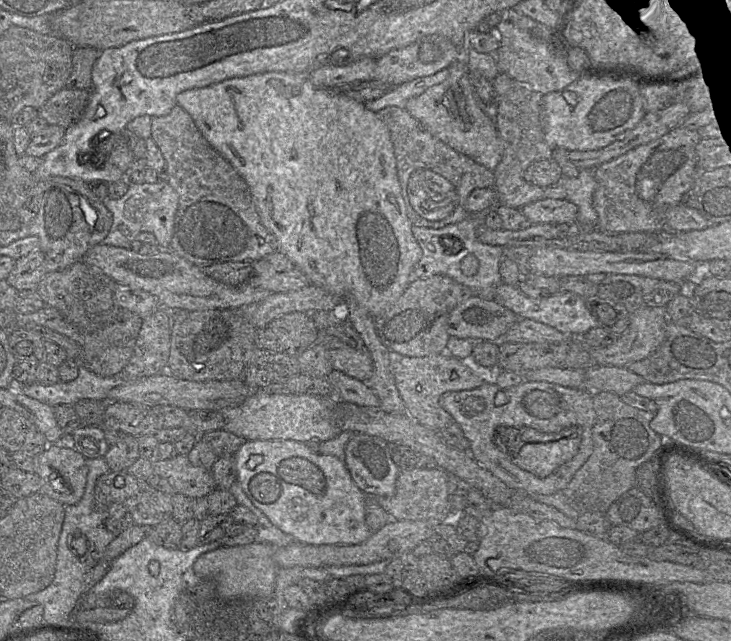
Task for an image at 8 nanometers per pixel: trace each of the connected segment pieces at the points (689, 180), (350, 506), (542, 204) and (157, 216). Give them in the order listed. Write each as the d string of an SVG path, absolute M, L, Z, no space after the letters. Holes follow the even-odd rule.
M677 126L662 137L596 167L593 194L596 228L611 234L656 234L665 230L666 210L681 203L683 194L693 187L700 173L696 146L701 140L697 130Z
M250 440L244 441L240 448L233 455L236 463L237 481L240 483L243 491L260 509L267 518L284 533L291 535L294 541L310 545L354 545L365 541L370 535L371 530L366 524L366 495L353 481L345 463L333 455L322 455L314 453L304 442L294 440ZM259 455L262 461L253 468L248 467L248 461L251 456Z
M542 198L520 211L532 224L574 223L578 216L578 207L567 199Z
M159 179L153 183L129 183L126 193L116 199L106 197L104 206L111 212L113 223L121 225L121 235L133 241L141 232L151 232L162 249L169 249L173 232L179 196L167 180Z

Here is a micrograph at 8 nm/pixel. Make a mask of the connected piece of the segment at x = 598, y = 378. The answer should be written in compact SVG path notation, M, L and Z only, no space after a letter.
M592 366L584 373L584 389L591 393L611 392L621 397L646 382L627 367Z

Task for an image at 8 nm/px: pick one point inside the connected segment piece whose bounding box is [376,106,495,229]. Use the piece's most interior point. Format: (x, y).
(436, 180)

